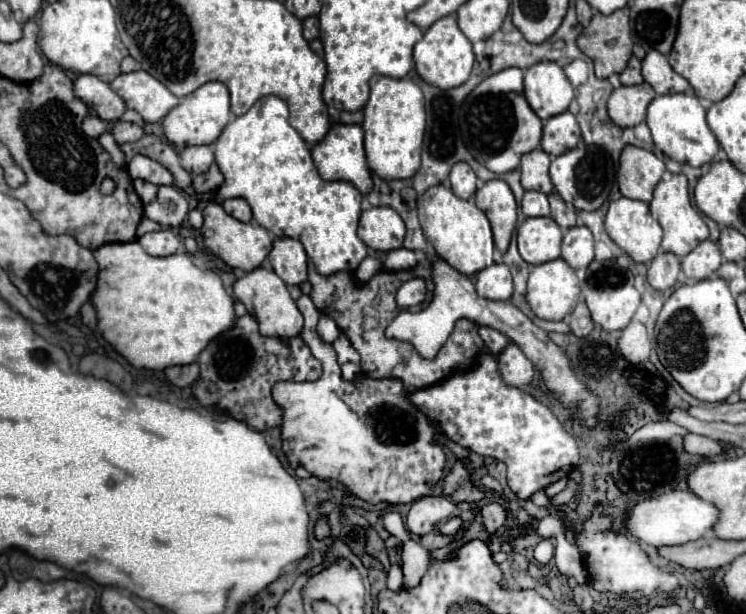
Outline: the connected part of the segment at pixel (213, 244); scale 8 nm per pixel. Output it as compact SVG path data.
M208 203L204 207L202 215L204 215L204 225L202 225L200 233L202 233L206 249L210 253L214 253L216 257L220 257L232 269L254 271L268 257L268 251L272 249L272 239L270 239L268 231L264 227L260 227L258 223L242 223L242 221L234 219L232 215L228 215L222 209L220 203Z

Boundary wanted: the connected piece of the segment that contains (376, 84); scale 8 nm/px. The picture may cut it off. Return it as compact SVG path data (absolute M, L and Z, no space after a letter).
M374 75L370 79L370 99L364 107L364 153L372 173L378 177L410 179L420 167L420 151L424 137L426 113L424 95L412 79L392 79L384 75Z

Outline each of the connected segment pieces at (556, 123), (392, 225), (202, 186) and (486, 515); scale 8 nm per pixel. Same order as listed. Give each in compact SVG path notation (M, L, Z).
M570 111L554 115L544 123L542 149L548 151L548 155L554 155L554 157L562 155L574 149L578 141L580 141L580 127L576 117Z
M372 207L360 217L358 237L374 251L388 253L392 249L400 249L404 235L404 221L390 207Z
M212 165L206 173L194 177L194 187L196 187L196 191L200 191L200 193L212 191L212 189L220 187L222 183L224 183L224 177L222 177L222 173L218 171L216 165Z
M486 503L480 509L480 513L482 513L482 521L484 521L486 531L492 535L498 533L506 521L506 507L502 503Z

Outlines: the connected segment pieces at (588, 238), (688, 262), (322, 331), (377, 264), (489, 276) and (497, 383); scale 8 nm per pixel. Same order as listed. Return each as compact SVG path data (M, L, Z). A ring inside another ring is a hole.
M570 227L562 239L562 259L572 267L588 267L594 261L594 237L588 227Z
M706 239L704 243L700 243L692 253L688 253L686 257L680 259L682 261L682 271L688 279L708 279L710 275L714 275L722 263L722 255L720 249L714 241Z
M322 315L322 317L320 317L320 321L318 321L318 335L322 337L322 341L332 343L332 341L336 341L336 339L338 339L340 329L336 327L336 323L334 323L328 315Z
M366 257L362 263L360 263L360 267L356 269L356 279L360 279L360 281L368 281L374 273L378 273L382 269L382 259L378 259L378 257Z
M504 263L482 269L476 275L474 285L476 285L476 293L484 299L508 301L512 297L512 273Z
M482 355L468 371L456 373L432 387L420 389L420 391L412 393L410 399L452 441L472 449L478 455L504 461L508 467L508 485L520 499L528 499L532 493L552 485L554 481L558 481L562 477L568 477L572 473L574 465L578 465L576 439L562 427L562 423L554 417L554 413L544 403L536 401L532 395L528 395L526 391L522 391L518 387L506 385L502 381L500 369L492 355Z

